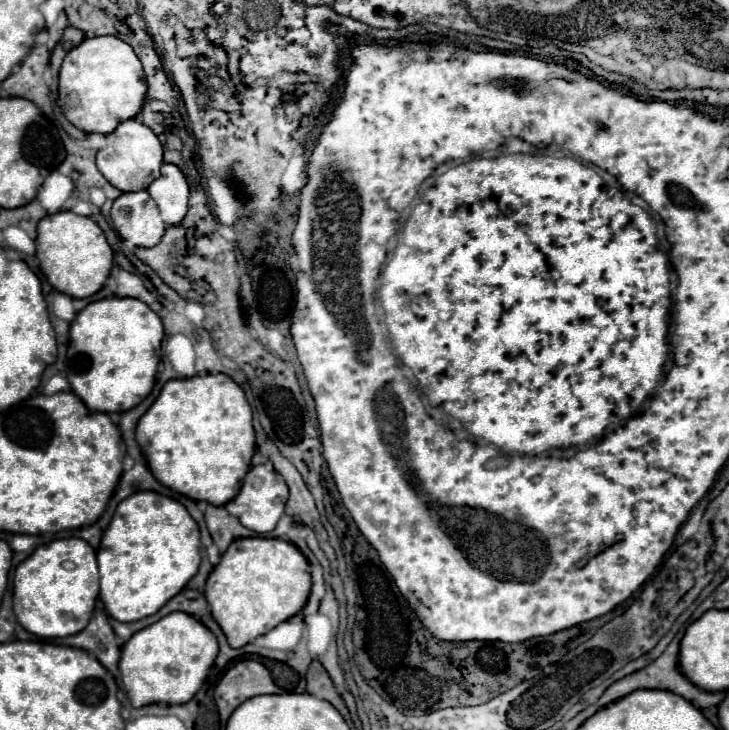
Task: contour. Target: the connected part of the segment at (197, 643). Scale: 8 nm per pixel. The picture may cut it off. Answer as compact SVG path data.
M172 612L148 628L136 632L122 646L120 674L132 706L186 704L204 684L218 654L216 636L190 614Z

